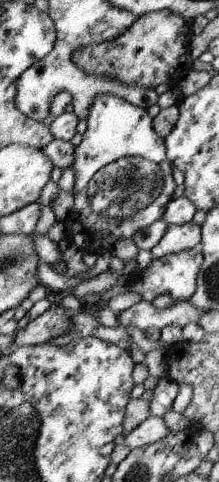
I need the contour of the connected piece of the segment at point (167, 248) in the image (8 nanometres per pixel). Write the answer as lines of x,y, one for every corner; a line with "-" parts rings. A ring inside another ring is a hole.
193,220
184,224
168,225
162,239
150,249
153,259
190,250
199,246
202,240
201,226

